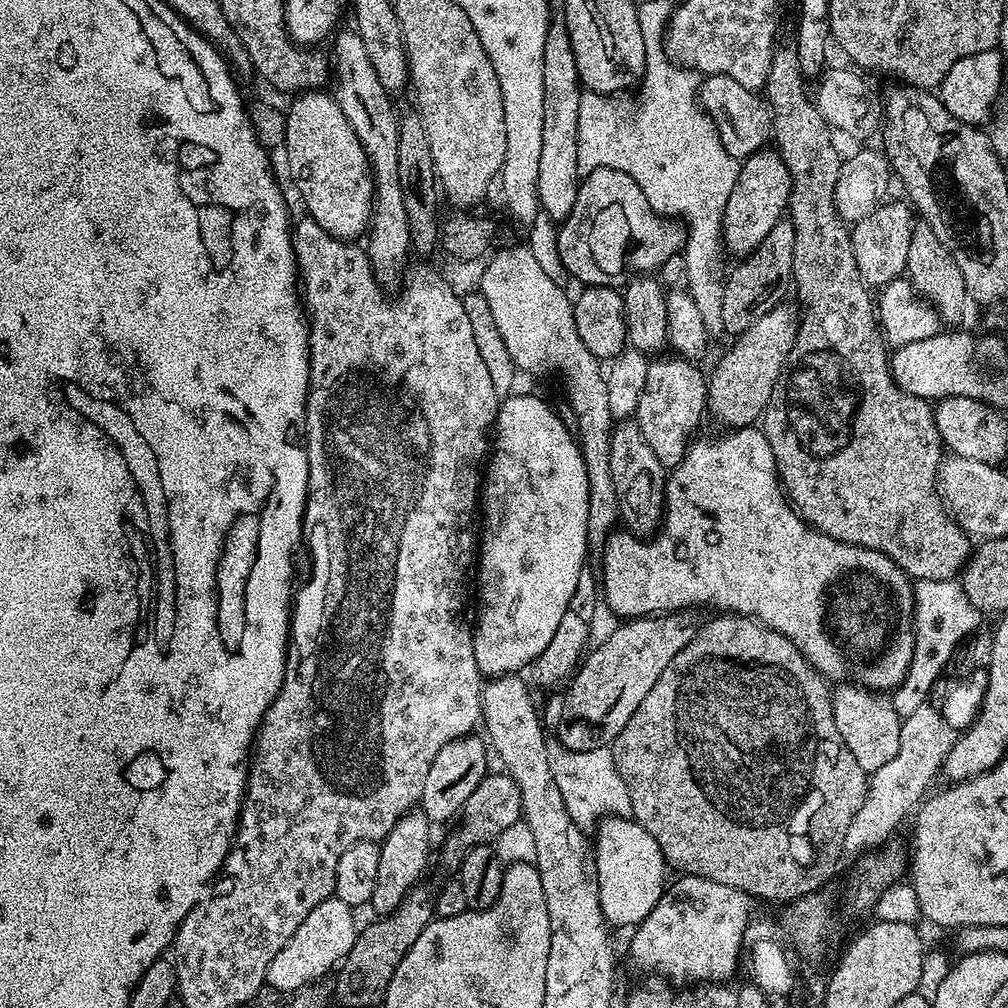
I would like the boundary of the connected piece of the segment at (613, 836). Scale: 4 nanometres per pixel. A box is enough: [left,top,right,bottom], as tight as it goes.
[594,815,666,926]

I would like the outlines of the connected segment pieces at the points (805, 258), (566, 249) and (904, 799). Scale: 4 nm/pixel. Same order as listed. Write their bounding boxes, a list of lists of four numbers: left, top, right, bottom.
[[762,47,974,581],[556,168,686,286],[847,702,952,852]]

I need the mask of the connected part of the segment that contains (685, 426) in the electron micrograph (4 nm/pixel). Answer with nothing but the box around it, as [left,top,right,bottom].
[634,358,708,470]

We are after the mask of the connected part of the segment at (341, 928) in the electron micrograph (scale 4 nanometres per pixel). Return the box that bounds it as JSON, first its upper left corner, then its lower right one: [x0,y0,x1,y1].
[266,895,358,994]

